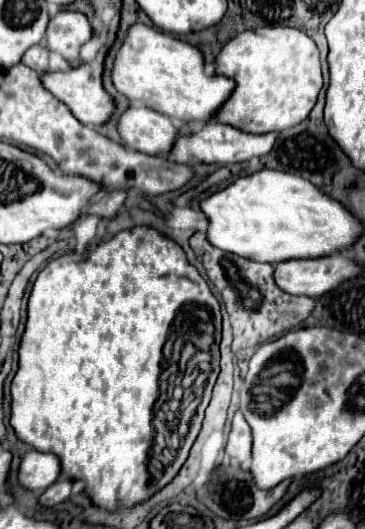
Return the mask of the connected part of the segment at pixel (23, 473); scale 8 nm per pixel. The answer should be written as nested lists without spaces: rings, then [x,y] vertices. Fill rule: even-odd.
[[[29,450],[17,470],[17,484],[23,490],[43,492],[59,478],[59,458],[55,454],[43,454]]]

